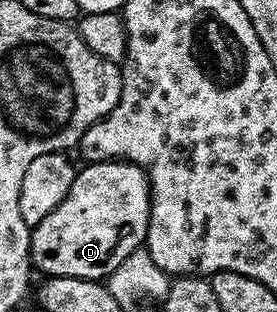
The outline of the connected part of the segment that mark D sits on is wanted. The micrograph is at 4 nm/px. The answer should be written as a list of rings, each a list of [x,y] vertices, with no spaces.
[[[124,160],[82,167],[59,208],[43,216],[29,235],[32,265],[50,278],[108,279],[131,252],[142,249],[149,231],[149,176],[141,167]]]

